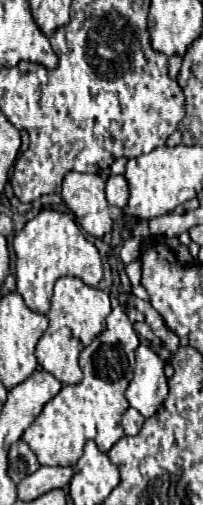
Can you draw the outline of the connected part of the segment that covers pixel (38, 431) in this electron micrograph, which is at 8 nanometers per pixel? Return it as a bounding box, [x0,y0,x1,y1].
[23,296,139,466]

